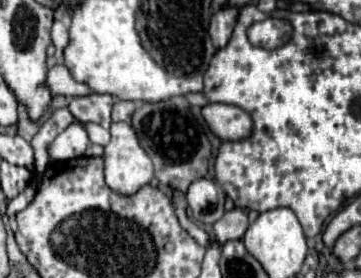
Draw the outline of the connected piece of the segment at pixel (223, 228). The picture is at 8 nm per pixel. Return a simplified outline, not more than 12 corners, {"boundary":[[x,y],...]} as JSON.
{"boundary":[[243,209],[227,211],[213,225],[219,245],[243,239],[247,231],[247,213]]}

